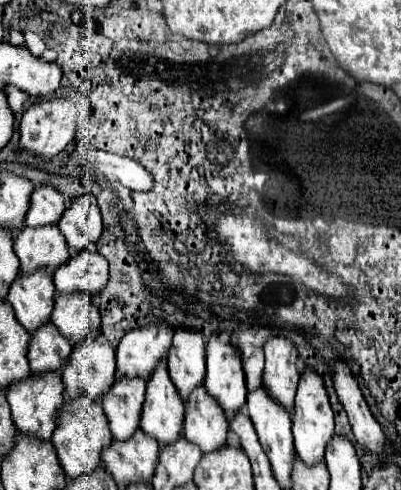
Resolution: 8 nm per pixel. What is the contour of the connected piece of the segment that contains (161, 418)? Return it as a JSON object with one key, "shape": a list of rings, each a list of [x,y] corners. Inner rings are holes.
{"shape":[[[158,364],[150,384],[146,384],[146,404],[142,406],[140,428],[154,436],[160,446],[172,442],[182,432],[184,404],[174,388],[166,366]]]}

